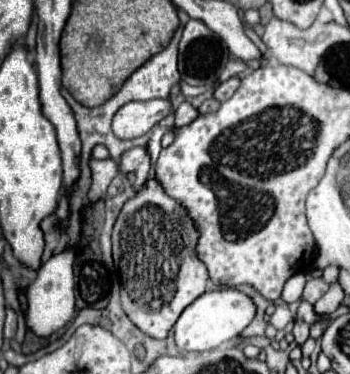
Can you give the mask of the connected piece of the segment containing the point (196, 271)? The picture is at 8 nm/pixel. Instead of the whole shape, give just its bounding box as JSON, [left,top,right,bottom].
[113,177,209,339]

